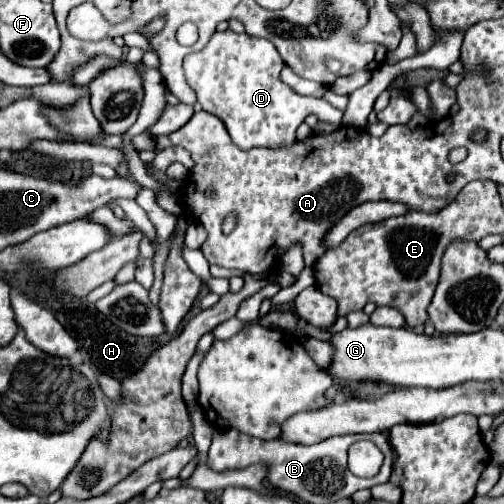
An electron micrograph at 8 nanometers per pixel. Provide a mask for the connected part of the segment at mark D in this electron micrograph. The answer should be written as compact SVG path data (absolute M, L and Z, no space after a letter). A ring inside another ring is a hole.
M231 29L215 31L205 49L187 55L183 61L185 79L197 93L201 107L225 123L239 149L281 147L293 143L297 127L309 113L315 113L323 123L341 125L343 111L335 109L325 99L295 93L279 77L283 67L285 63L271 41L235 33Z

